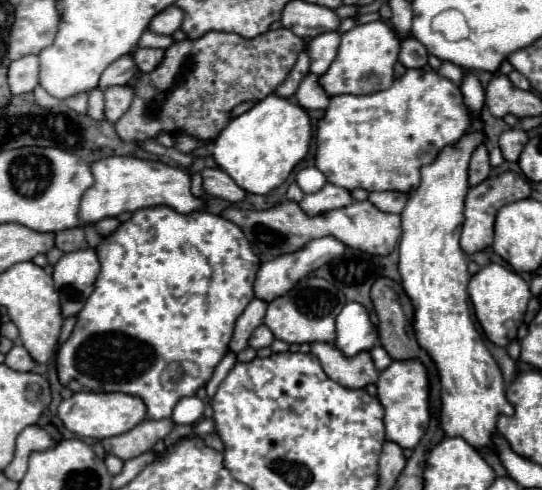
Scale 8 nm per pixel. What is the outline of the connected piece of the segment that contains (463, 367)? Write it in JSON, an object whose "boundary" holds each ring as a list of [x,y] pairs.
{"boundary":[[[464,74],[462,84],[460,84],[460,92],[464,96],[464,106],[470,114],[470,128],[468,132],[456,142],[450,144],[446,148],[440,150],[440,154],[436,156],[436,160],[428,166],[422,168],[422,182],[420,186],[410,194],[406,208],[402,210],[402,240],[400,240],[400,262],[398,262],[398,270],[402,276],[402,288],[404,292],[412,298],[414,302],[414,330],[418,334],[418,344],[430,354],[430,358],[436,362],[436,368],[440,372],[440,382],[442,382],[442,414],[440,414],[440,422],[442,428],[446,432],[446,436],[460,436],[464,438],[470,446],[474,446],[476,450],[494,450],[494,434],[496,434],[496,422],[498,418],[504,416],[512,416],[514,408],[512,404],[506,400],[504,394],[504,378],[502,372],[496,364],[496,360],[492,358],[492,354],[488,352],[488,348],[484,346],[484,340],[480,338],[480,334],[474,328],[474,322],[470,318],[470,310],[468,310],[468,268],[466,268],[466,254],[460,248],[460,232],[462,232],[462,222],[464,222],[464,198],[468,192],[468,164],[470,164],[470,156],[472,152],[480,146],[486,144],[488,138],[484,134],[484,122],[480,120],[484,102],[486,102],[486,94],[484,88],[480,84],[480,80],[474,74]]]}

